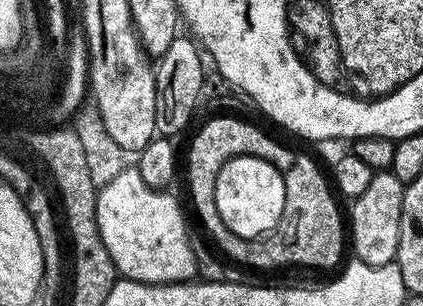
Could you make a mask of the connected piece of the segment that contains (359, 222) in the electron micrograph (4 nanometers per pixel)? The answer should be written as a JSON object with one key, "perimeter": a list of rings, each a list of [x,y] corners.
{"perimeter":[[[387,170],[384,172],[374,173],[368,190],[364,190],[364,194],[357,196],[352,201],[351,212],[348,212],[348,236],[354,239],[353,255],[359,260],[363,260],[368,266],[375,268],[376,266],[384,266],[385,264],[395,263],[398,255],[398,243],[400,242],[400,210],[404,202],[404,194],[406,189],[400,182],[400,178],[396,178],[393,172]]]}

